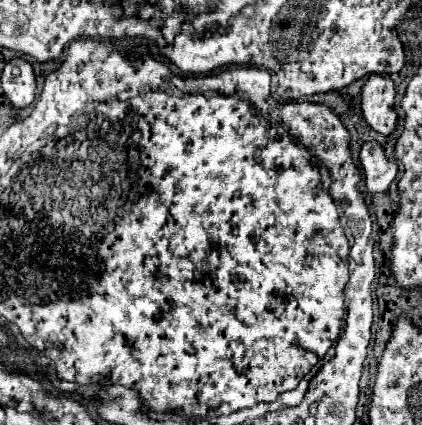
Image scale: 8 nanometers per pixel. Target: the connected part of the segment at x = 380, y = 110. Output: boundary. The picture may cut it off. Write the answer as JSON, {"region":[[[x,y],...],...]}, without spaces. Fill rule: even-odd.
{"region":[[[371,74],[361,90],[361,112],[365,122],[379,134],[389,136],[397,124],[395,84],[389,76]]]}

